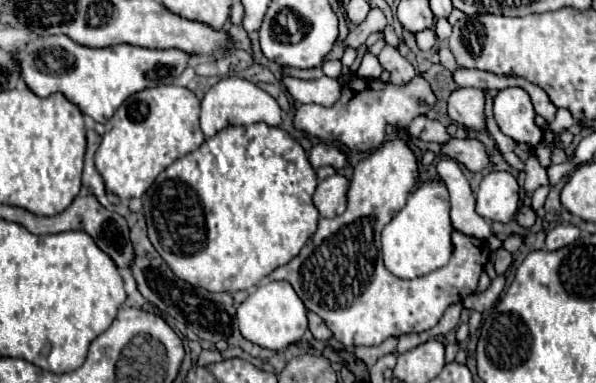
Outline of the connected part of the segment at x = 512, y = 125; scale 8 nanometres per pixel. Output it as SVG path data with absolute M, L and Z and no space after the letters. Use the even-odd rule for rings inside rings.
M521 87L499 91L493 101L493 113L499 129L515 143L525 143L535 149L543 141L543 129L535 123L531 97Z

